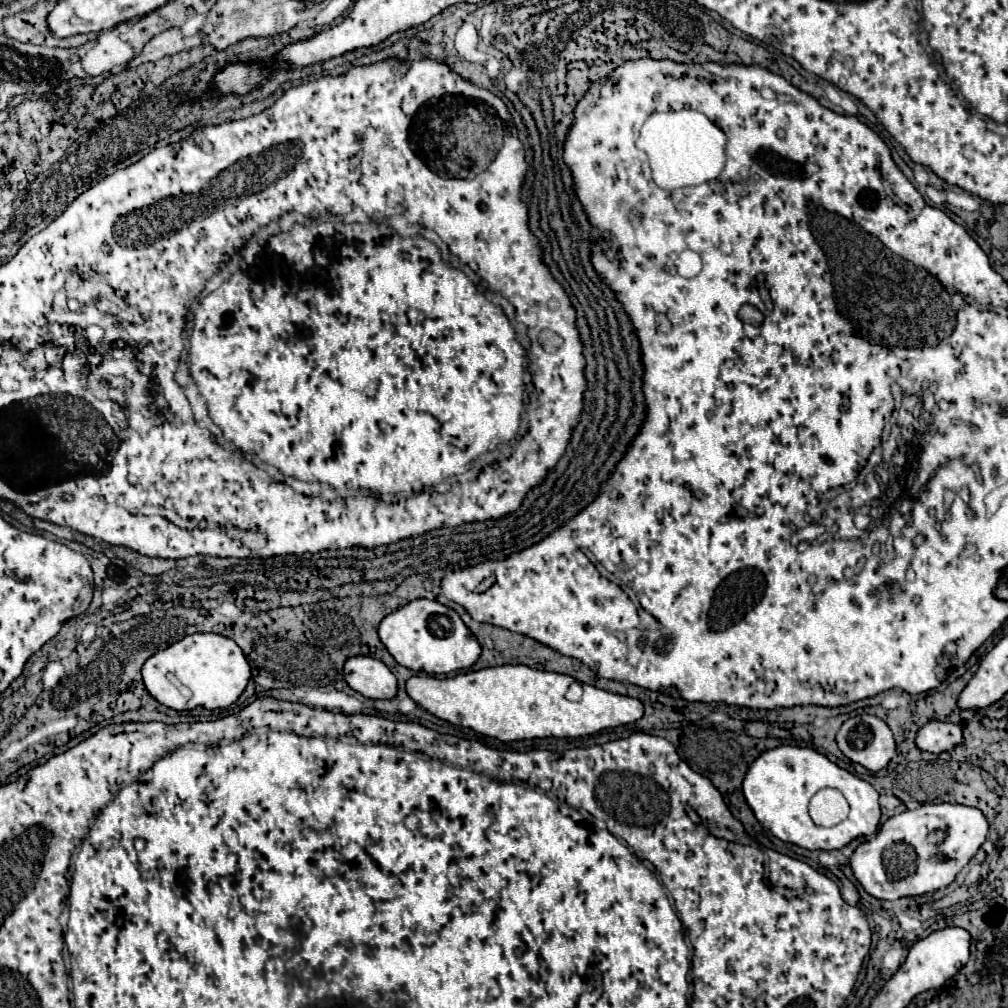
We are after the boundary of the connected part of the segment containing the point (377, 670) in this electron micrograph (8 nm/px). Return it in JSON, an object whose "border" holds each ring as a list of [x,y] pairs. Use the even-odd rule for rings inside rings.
{"border":[[[354,656],[346,660],[344,678],[350,688],[372,700],[392,700],[398,694],[398,680],[388,666],[376,658]]]}

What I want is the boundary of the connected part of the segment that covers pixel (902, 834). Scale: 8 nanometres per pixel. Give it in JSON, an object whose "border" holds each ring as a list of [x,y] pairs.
{"border":[[[922,804],[916,810],[904,810],[888,818],[876,836],[860,844],[852,854],[852,872],[874,898],[922,896],[952,884],[986,836],[988,820],[982,810],[964,804]]]}

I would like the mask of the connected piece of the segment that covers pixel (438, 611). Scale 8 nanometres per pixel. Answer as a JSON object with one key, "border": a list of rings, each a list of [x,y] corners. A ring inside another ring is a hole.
{"border":[[[414,600],[408,606],[400,608],[398,612],[388,614],[378,628],[380,640],[382,644],[388,648],[388,652],[392,654],[392,658],[400,664],[406,666],[410,670],[422,670],[426,674],[450,674],[456,670],[464,670],[476,664],[476,660],[480,658],[480,644],[478,640],[472,636],[472,632],[466,628],[466,624],[462,622],[462,618],[448,606],[438,604],[434,600]]]}

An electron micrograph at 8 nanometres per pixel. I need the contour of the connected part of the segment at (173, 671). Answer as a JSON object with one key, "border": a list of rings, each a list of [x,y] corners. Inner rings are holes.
{"border":[[[192,634],[148,658],[142,676],[146,690],[160,704],[184,712],[194,710],[196,706],[206,710],[228,708],[246,690],[252,672],[244,652],[234,640],[220,634]],[[170,676],[174,676],[174,680],[170,680]]]}

